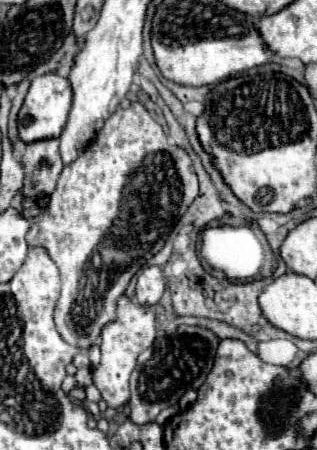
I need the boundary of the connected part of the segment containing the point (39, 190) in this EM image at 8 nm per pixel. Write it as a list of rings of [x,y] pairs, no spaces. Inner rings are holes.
[[[40,139],[36,143],[26,143],[20,161],[26,173],[22,187],[22,215],[32,219],[46,207],[64,167],[58,153],[58,139]]]

